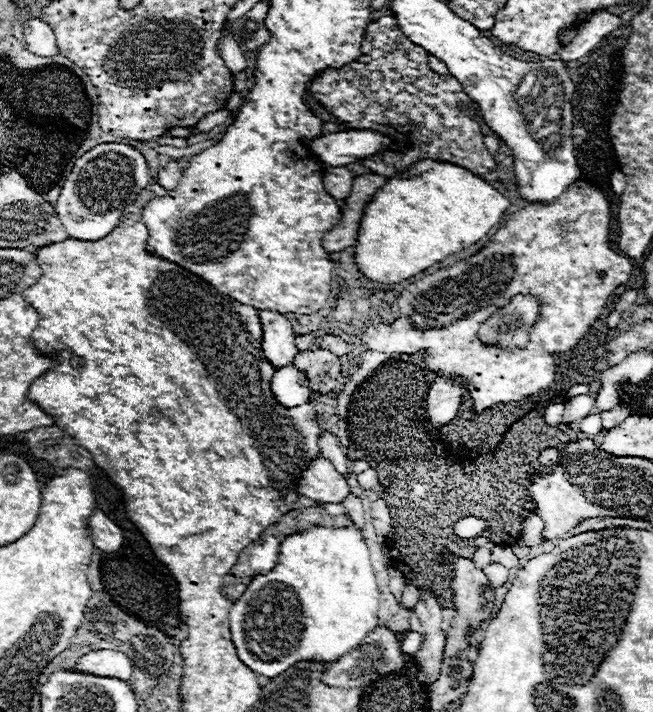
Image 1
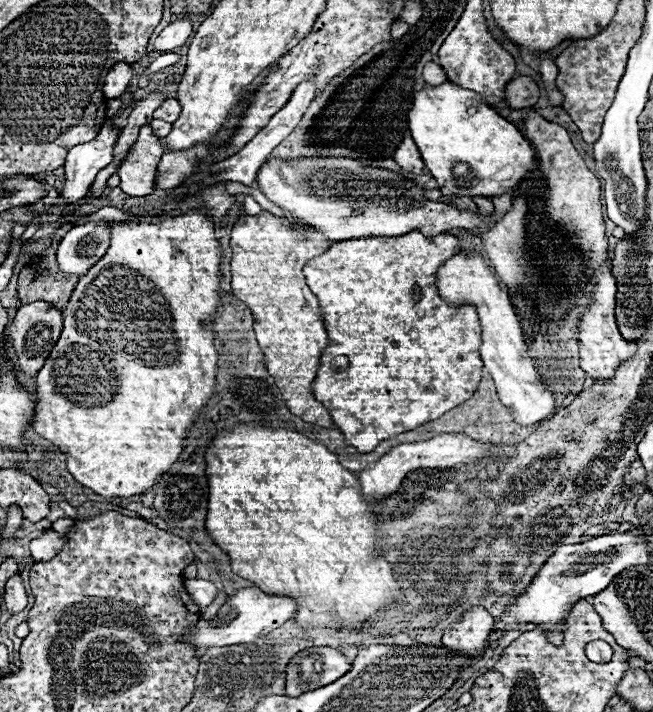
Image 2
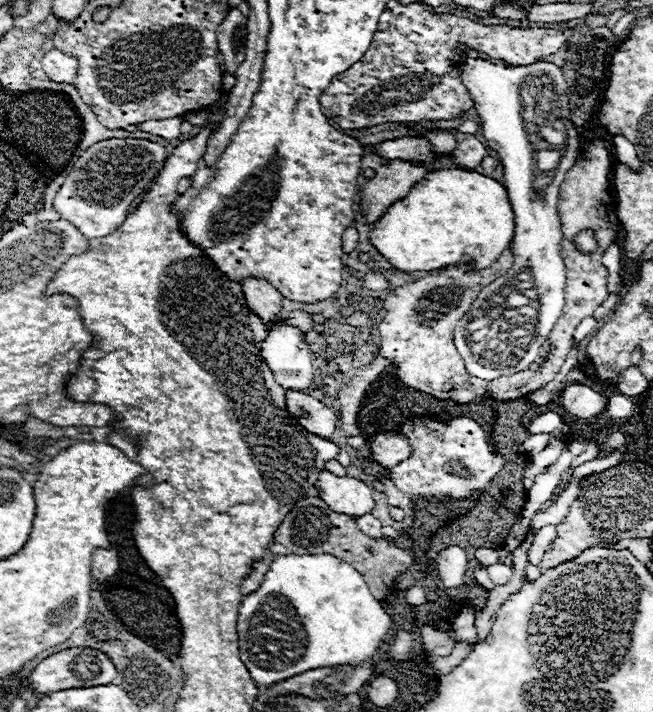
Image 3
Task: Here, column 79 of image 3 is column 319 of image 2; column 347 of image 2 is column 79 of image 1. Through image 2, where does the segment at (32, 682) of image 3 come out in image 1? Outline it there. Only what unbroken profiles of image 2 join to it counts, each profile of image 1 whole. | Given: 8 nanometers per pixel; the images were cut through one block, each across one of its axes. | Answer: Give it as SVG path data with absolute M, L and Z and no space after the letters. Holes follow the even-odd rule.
M92 650L84 654L74 664L72 670L82 674L92 674L92 676L110 676L110 678L128 680L132 674L132 664L128 656L116 650Z

